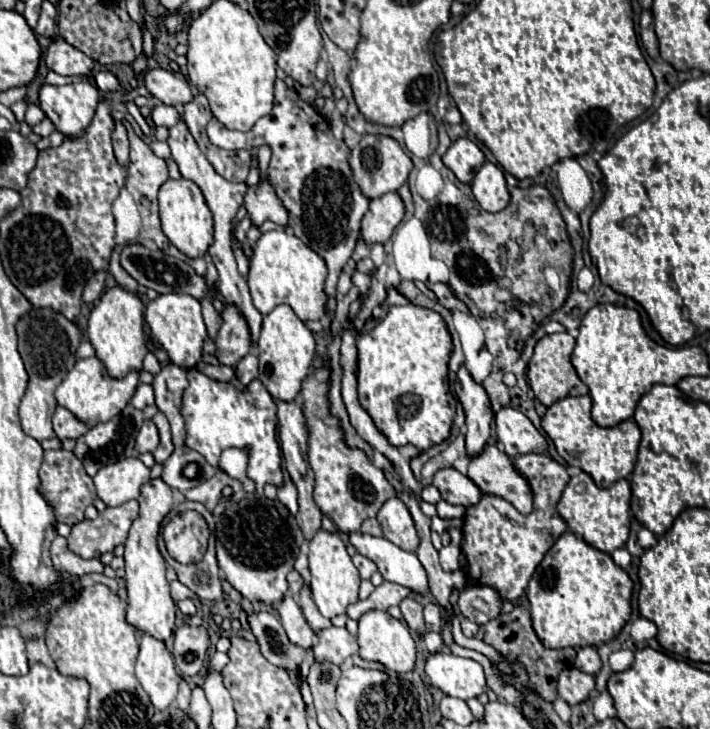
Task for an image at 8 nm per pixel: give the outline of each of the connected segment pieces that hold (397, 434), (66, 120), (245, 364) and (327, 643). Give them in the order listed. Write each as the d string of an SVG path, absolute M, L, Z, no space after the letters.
M406 304L390 306L382 320L368 320L356 340L358 348L358 396L362 408L370 414L376 428L392 446L414 444L418 450L428 450L450 436L456 416L456 398L448 386L448 358L452 352L452 338L446 322L434 310Z
M90 82L66 86L42 84L38 98L44 114L64 136L78 136L90 124L100 94Z
M250 352L248 356L244 356L238 362L238 366L236 366L236 378L240 380L240 384L248 386L256 376L258 376L258 356L254 352Z
M330 626L318 632L318 644L314 644L312 652L314 660L328 660L330 664L340 666L358 652L358 642L346 628Z

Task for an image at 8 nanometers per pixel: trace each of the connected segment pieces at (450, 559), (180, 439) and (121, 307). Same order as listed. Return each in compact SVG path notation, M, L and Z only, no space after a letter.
M452 528L448 532L452 532L451 542L448 546L441 548L441 564L444 567L449 566L449 572L453 572L459 569L460 546L463 536L460 529Z
M170 362L162 366L162 370L154 376L152 386L156 392L156 406L170 420L172 440L174 446L178 448L184 444L184 418L180 414L180 406L182 406L182 392L188 388L186 370Z
M114 286L98 300L94 310L90 312L88 330L86 330L88 340L112 378L124 378L128 372L142 372L142 362L144 356L148 354L144 340L142 308L144 308L142 302L132 292Z

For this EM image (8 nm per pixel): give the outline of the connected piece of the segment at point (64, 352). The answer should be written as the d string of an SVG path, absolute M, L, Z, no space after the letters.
M32 308L28 314L24 314L18 320L16 332L18 332L18 352L30 376L28 390L20 404L20 422L22 422L22 430L28 436L42 442L54 436L52 420L50 420L52 412L56 410L54 390L68 374L68 362L72 360L72 366L76 362L74 350L80 344L80 330L74 322L66 320L62 314L56 314L48 308Z

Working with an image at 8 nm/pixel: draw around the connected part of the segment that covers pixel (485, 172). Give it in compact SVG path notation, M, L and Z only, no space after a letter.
M492 162L482 164L482 168L476 172L476 176L474 176L470 186L472 186L474 198L478 200L478 204L486 212L500 212L510 202L510 194L506 190L504 174Z

